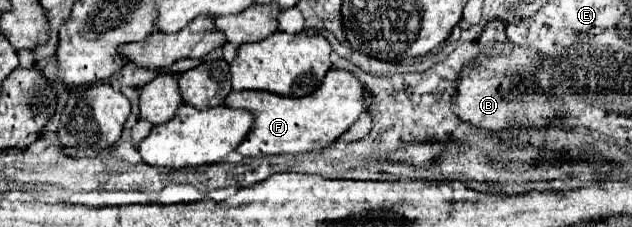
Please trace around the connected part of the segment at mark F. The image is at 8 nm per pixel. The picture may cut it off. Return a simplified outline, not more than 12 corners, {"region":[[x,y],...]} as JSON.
{"region":[[332,68],[306,98],[230,92],[254,124],[242,156],[322,150],[366,110],[356,76]]}

